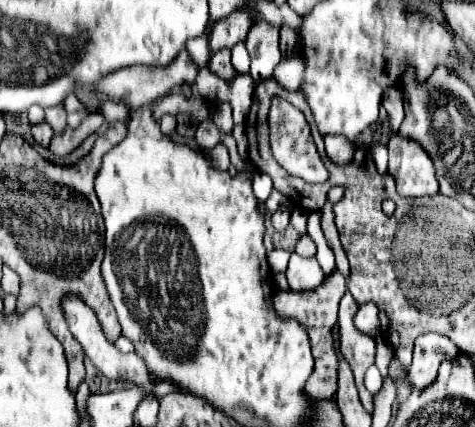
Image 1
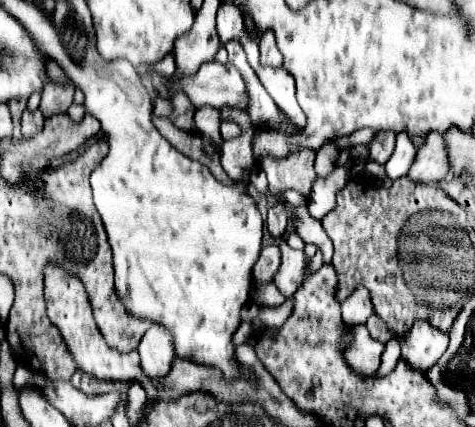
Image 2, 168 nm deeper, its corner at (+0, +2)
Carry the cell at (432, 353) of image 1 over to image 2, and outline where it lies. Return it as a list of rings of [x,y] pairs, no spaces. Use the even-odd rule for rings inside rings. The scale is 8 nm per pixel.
[[[417,321],[409,331],[409,337],[401,339],[401,355],[411,369],[427,371],[445,353],[447,343],[447,333],[431,327],[425,321]]]

